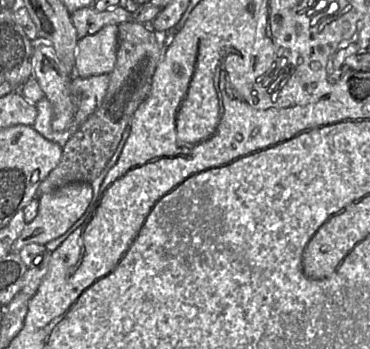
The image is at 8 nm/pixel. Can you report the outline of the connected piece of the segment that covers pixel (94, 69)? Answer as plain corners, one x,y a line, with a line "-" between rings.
106,25
93,35
78,40
75,54
75,73
81,78
110,74
117,58
118,25

